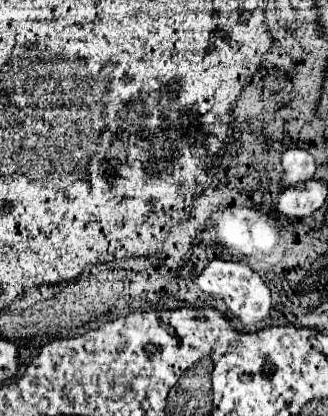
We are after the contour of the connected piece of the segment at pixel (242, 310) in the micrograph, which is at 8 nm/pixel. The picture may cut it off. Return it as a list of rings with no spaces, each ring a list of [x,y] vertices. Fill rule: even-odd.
[[[213,260],[199,276],[197,276],[197,286],[203,294],[213,296],[217,300],[223,300],[227,310],[239,320],[241,326],[251,328],[251,326],[261,326],[269,314],[271,314],[271,290],[267,284],[261,280],[257,272],[253,272],[249,266],[233,264],[233,262],[223,262],[223,260]]]

